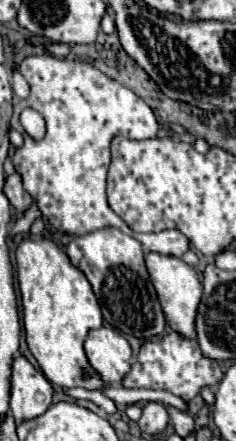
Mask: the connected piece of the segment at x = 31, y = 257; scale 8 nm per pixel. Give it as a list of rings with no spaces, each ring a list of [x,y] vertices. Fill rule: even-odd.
[[[24,238],[16,248],[16,272],[18,272],[18,286],[24,306],[24,330],[26,330],[26,342],[30,346],[30,352],[38,360],[44,376],[62,388],[80,386],[86,390],[102,390],[102,380],[88,364],[88,358],[84,354],[84,340],[90,330],[102,326],[102,312],[98,306],[98,300],[92,292],[90,282],[86,280],[84,272],[76,268],[70,258],[60,250],[60,246],[50,238]]]

